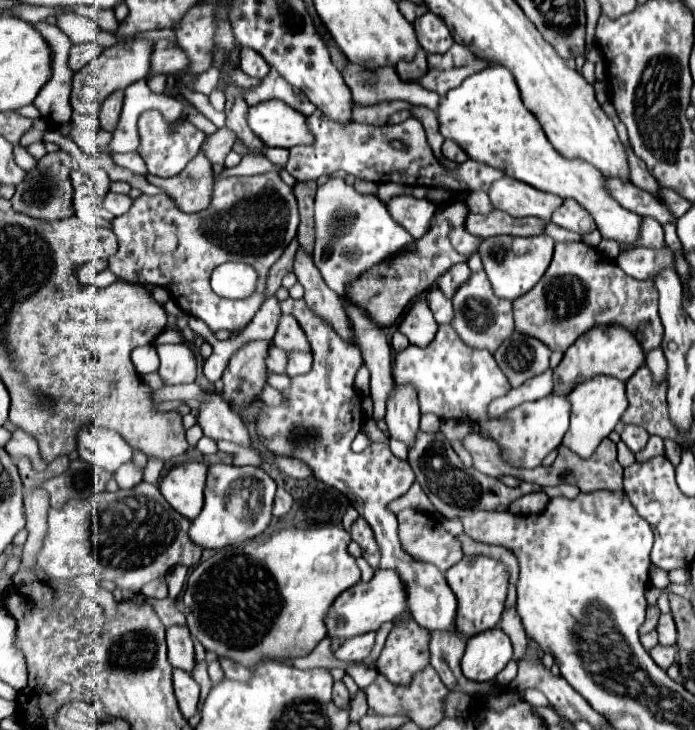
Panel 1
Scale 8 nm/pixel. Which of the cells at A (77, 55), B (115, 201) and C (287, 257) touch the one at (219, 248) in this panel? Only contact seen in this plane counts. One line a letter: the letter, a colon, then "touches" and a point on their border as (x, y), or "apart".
A: apart
B: touches (127, 211)
C: touches (271, 267)

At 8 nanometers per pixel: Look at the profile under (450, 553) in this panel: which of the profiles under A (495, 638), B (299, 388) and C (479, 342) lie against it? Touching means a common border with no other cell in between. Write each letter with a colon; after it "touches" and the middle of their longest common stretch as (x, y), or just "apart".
A: apart
B: touches (409, 555)
C: apart

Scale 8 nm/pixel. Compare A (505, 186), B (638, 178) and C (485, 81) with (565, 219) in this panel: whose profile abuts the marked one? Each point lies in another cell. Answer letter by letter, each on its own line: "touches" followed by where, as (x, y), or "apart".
A: touches (555, 210)
B: apart
C: touches (583, 208)

